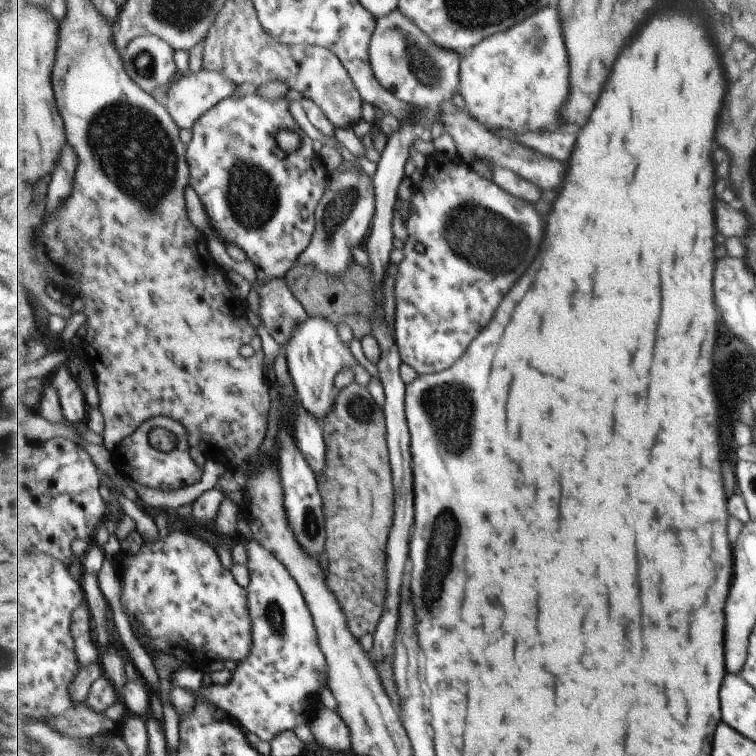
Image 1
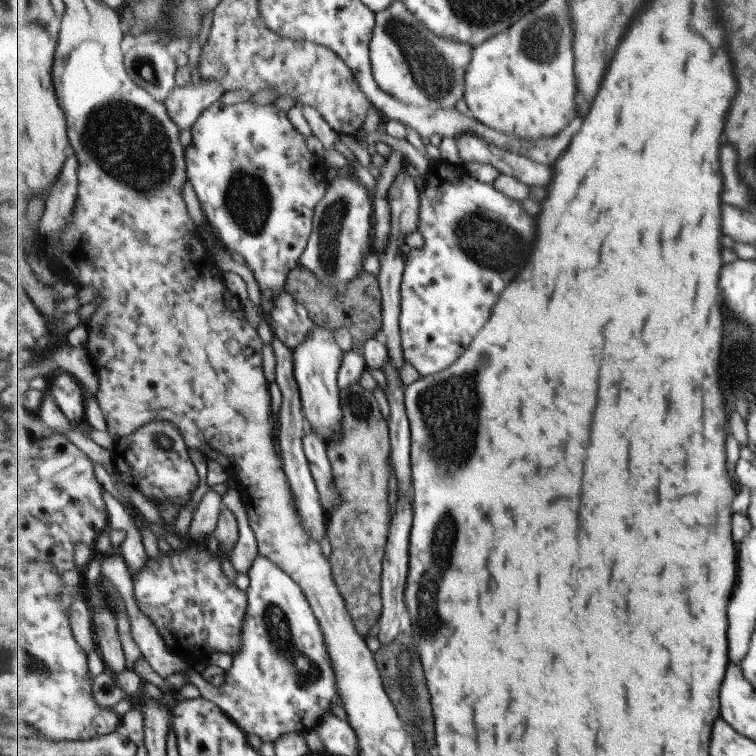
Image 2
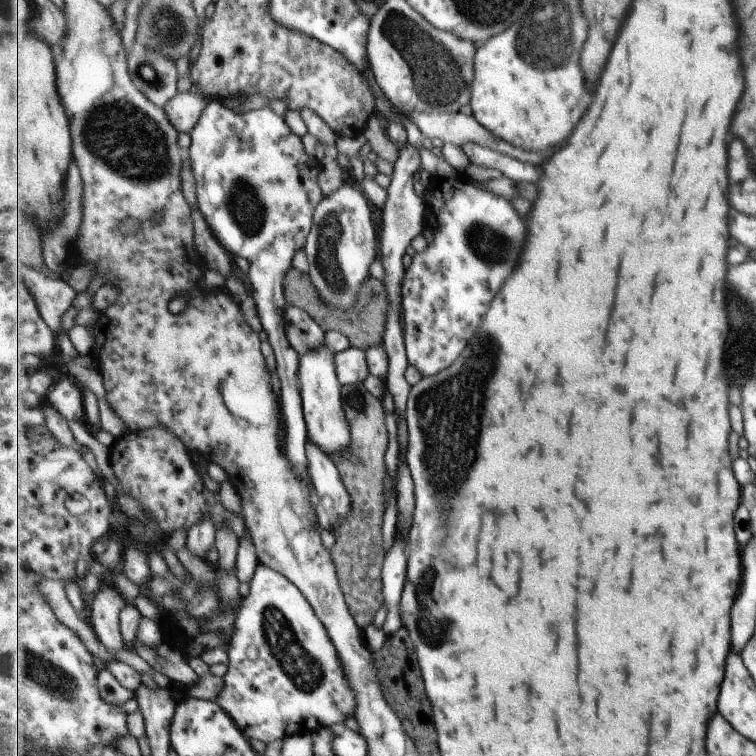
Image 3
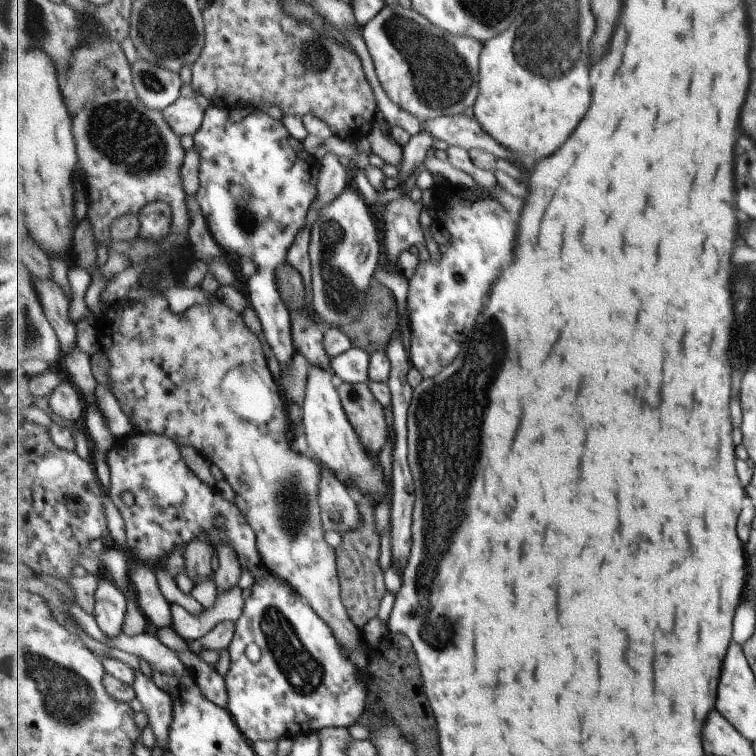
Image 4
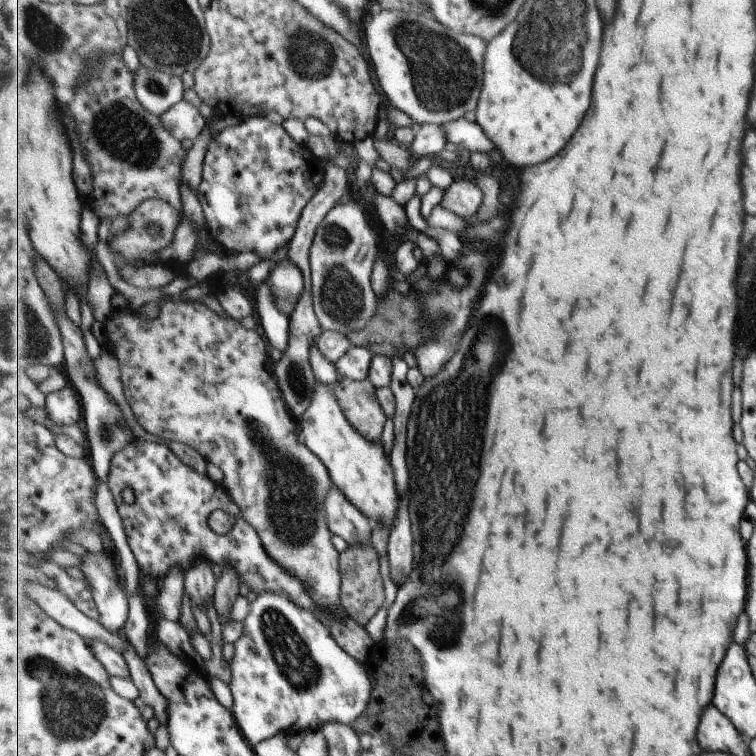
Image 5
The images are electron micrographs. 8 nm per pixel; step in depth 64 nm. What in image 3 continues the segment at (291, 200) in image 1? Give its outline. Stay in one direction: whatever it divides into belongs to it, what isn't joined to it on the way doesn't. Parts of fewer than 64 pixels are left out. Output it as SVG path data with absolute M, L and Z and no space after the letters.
M214 99L203 111L202 120L195 126L190 136L191 144L188 150L193 160L191 170L197 180L200 210L226 251L237 257L245 258L250 265L248 272L250 294L255 302L262 328L267 334L267 340L273 348L280 379L280 401L283 402L285 432L284 448L291 462L295 464L299 478L307 482L309 463L305 446L309 441L309 435L298 375L300 354L294 346L291 346L290 339L287 338L287 326L283 322L283 314L287 310L283 282L285 282L285 276L291 271L291 267L294 267L295 256L308 244L308 237L314 226L315 212L324 198L320 186L322 162L305 152L301 136L297 136L289 128L283 115L279 116L267 105L259 110L238 111L236 106L232 107Z

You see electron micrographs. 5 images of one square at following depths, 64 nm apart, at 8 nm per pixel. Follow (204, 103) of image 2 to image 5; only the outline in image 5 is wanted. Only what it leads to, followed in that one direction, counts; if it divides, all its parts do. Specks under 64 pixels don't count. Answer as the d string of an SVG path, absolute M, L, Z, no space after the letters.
M183 99L163 114L162 122L179 141L197 139L207 126L199 108Z

